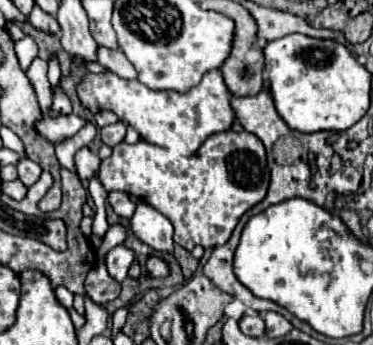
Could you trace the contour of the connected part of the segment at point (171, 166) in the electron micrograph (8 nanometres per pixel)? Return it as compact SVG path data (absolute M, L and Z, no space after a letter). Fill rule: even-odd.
M228 130L228 132L212 134L200 146L200 150L188 158L172 156L172 152L168 152L166 148L150 144L146 140L140 140L134 146L120 142L118 146L114 146L112 156L102 160L98 178L108 192L120 190L120 192L132 194L144 200L146 204L150 204L152 208L156 208L158 212L162 212L174 226L174 242L186 250L192 250L194 246L216 248L230 240L242 214L248 212L254 204L258 204L266 196L268 182L270 182L270 170L266 166L264 146L254 134Z

